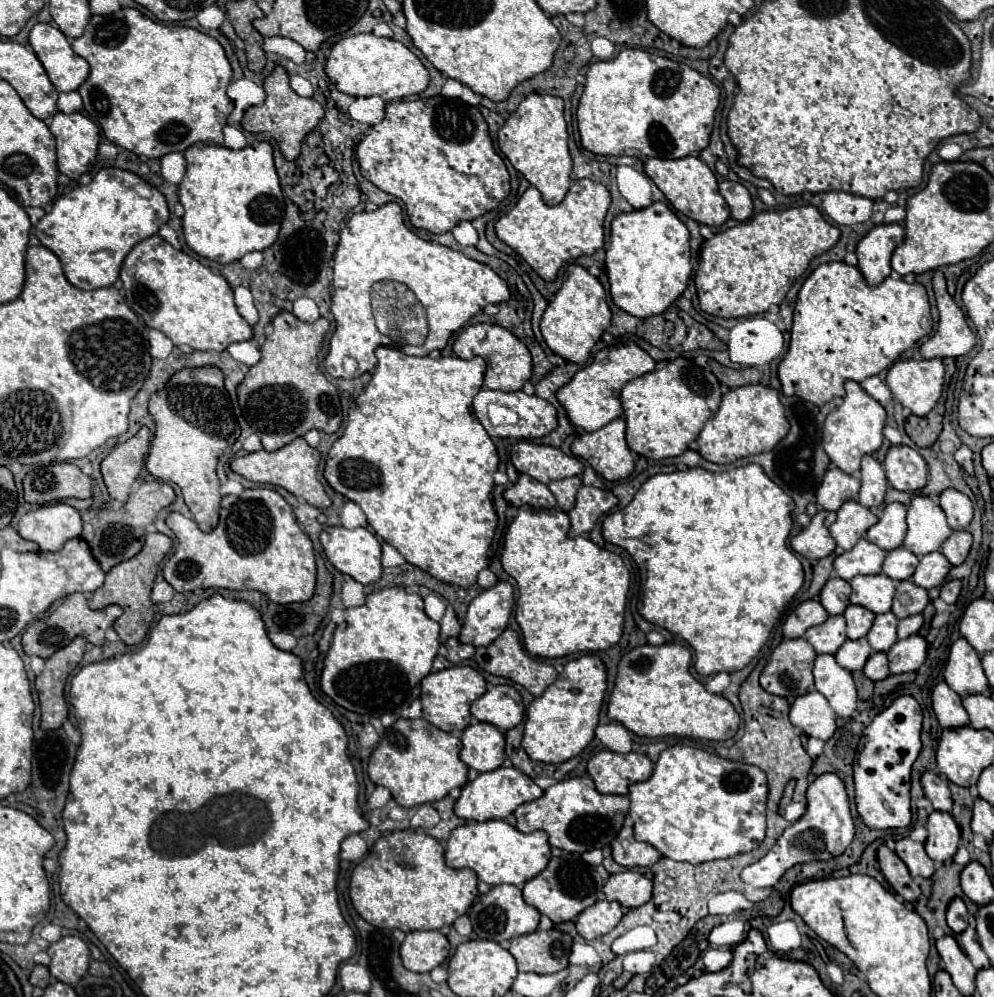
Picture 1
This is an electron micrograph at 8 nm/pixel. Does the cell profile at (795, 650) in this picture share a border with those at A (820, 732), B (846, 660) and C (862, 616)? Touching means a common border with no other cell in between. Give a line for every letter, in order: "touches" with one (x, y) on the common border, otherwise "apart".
A: touches (802, 695)
B: apart
C: apart

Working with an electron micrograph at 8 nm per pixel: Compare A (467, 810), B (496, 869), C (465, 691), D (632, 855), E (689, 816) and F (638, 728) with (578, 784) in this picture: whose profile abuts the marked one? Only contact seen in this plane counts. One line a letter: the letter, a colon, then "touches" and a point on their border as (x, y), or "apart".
A: touches (528, 801)
B: touches (533, 832)
C: apart
D: touches (618, 833)
E: touches (629, 807)
F: apart

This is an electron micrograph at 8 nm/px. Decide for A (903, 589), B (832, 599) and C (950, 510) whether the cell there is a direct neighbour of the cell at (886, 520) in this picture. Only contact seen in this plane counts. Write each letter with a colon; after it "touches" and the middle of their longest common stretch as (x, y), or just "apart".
A: apart
B: apart
C: apart

